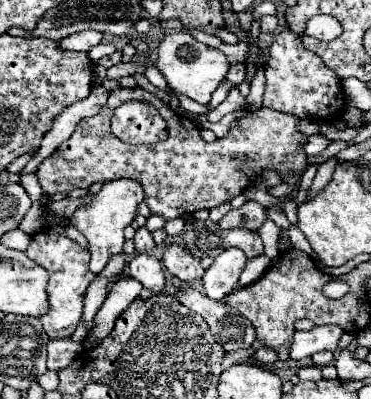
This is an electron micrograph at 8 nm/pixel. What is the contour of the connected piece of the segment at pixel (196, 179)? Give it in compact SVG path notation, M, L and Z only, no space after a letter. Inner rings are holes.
M119 87L109 93L105 107L97 115L77 123L65 145L39 165L37 177L43 193L47 195L69 193L77 187L87 189L93 183L105 183L121 177L133 179L141 183L151 215L161 215L169 221L199 209L209 211L231 201L255 183L263 171L273 169L279 175L303 175L309 167L309 157L303 151L307 135L297 129L299 123L301 119L295 115L261 107L257 111L245 111L245 115L237 119L223 139L205 143L199 135L199 127L191 119L177 115L159 97L141 87ZM129 99L149 101L163 113L163 119L169 125L167 141L157 145L129 145L111 133L111 115L115 107Z

